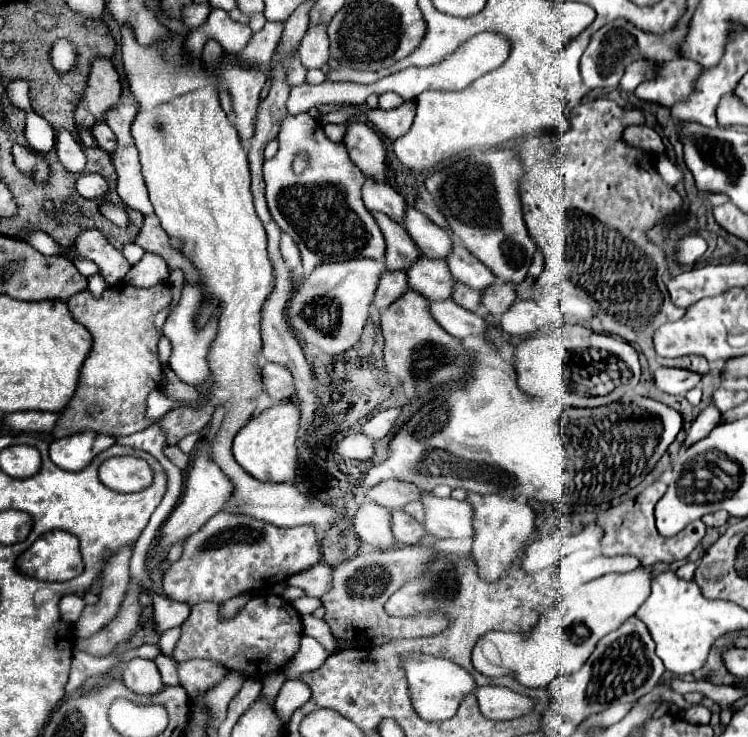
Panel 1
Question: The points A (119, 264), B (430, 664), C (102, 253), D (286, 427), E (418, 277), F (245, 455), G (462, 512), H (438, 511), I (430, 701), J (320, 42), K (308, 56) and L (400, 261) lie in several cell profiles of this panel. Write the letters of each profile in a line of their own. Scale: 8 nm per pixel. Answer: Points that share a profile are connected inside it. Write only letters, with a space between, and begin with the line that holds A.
A C
B I
D F
E
G H
J K
L

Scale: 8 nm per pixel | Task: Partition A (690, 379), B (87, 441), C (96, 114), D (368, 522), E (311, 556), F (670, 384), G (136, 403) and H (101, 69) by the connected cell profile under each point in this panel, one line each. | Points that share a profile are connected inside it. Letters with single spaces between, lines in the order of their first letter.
A F
B
C H
D
E
G

